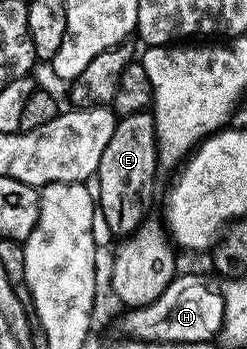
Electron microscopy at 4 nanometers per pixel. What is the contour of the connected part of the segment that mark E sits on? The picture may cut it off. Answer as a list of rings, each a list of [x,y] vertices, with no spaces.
[[[144,111],[119,117],[115,130],[105,152],[97,174],[97,209],[104,213],[109,231],[122,239],[136,233],[139,226],[148,220],[151,200],[155,197],[155,176],[161,173],[159,164],[159,144],[155,138],[155,119]]]

